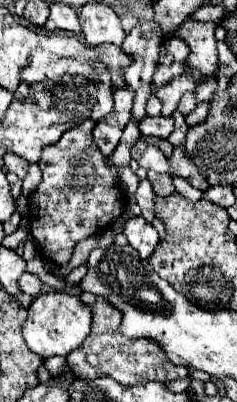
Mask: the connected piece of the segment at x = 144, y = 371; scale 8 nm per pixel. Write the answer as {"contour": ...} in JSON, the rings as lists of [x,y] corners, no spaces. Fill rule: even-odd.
{"contour":[[[81,292],[81,302],[85,302],[91,308],[93,326],[91,326],[89,336],[83,340],[83,344],[67,356],[67,364],[69,364],[71,372],[75,374],[75,378],[91,382],[91,380],[109,376],[123,386],[133,386],[133,384],[147,382],[147,380],[171,382],[171,380],[179,380],[179,378],[191,378],[189,368],[173,364],[167,358],[165,350],[151,338],[135,338],[133,340],[133,338],[123,336],[119,332],[123,312],[117,310],[107,298],[101,298],[91,292]]]}

